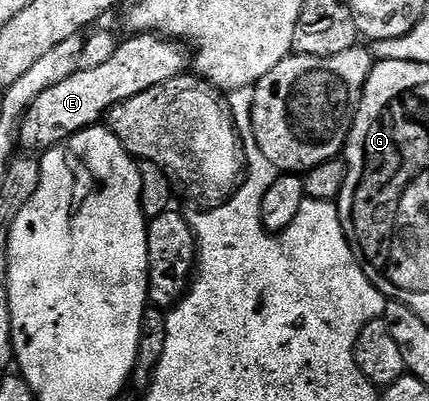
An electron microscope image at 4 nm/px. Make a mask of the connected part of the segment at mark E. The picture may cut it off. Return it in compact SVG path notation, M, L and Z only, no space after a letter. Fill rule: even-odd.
M135 33L127 38L131 39L123 39L104 64L76 69L65 81L57 81L57 85L33 100L23 117L18 142L38 149L53 147L78 131L96 126L115 104L137 97L137 93L145 93L153 85L176 79L188 70L188 56L183 56L184 48L176 40L154 33Z

